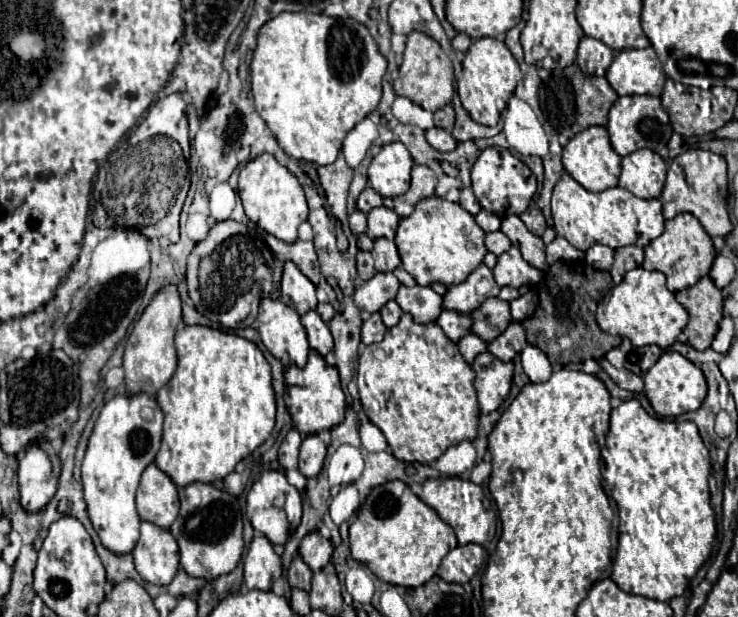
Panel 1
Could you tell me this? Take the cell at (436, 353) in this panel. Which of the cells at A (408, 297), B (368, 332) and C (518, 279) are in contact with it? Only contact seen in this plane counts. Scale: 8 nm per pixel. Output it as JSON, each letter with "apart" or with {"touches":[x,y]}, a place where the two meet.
{"A":{"touches":[415,321]},"B":{"touches":[380,340]},"C":"apart"}

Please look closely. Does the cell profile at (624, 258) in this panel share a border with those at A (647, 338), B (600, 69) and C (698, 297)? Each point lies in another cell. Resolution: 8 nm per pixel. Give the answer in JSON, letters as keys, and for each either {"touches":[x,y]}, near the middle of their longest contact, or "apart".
{"A":{"touches":[627,272]},"B":"apart","C":"apart"}

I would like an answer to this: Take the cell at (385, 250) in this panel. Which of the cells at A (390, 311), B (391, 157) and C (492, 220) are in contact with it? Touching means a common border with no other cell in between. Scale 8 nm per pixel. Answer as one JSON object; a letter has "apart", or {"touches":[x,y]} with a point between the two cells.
{"A":"apart","B":"apart","C":"apart"}

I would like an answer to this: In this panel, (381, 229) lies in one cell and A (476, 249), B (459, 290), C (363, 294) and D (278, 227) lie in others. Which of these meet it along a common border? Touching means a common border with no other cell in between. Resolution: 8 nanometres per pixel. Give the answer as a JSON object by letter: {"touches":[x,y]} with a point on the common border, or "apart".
{"A":{"touches":[396,228]},"B":"apart","C":"apart","D":"apart"}

